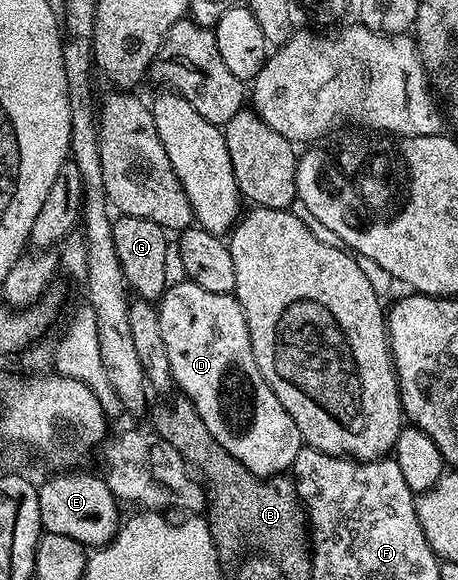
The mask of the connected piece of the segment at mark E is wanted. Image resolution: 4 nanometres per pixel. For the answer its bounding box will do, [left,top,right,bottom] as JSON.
[38,473,121,549]

